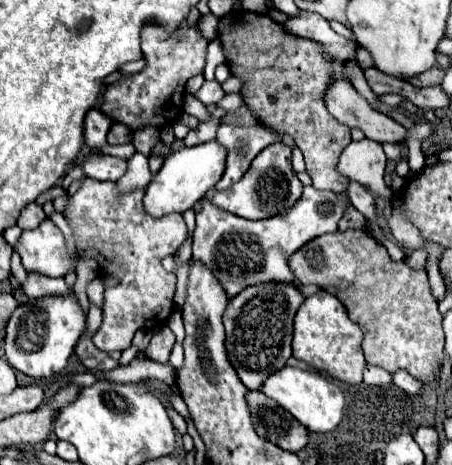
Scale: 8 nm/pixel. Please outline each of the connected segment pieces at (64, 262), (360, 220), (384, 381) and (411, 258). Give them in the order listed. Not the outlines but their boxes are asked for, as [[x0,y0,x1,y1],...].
[[16,218,76,278],[338,204,366,230],[364,364,392,386],[406,250,428,270]]

